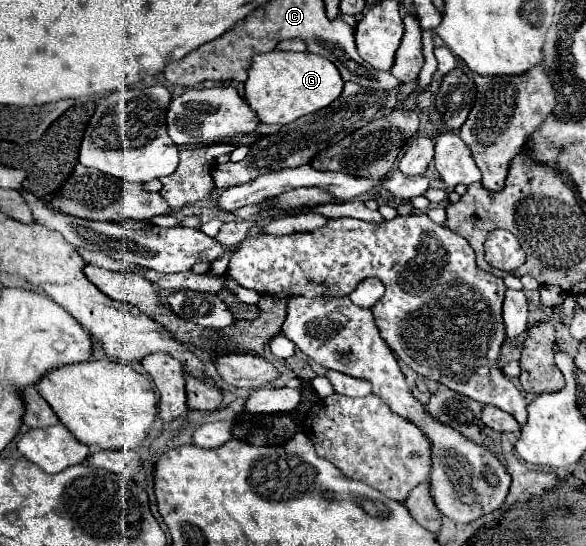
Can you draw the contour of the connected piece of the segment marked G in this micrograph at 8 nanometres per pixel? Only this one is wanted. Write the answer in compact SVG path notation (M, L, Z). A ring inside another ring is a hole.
M267 52L253 58L245 82L245 98L263 124L291 124L301 116L313 114L341 96L343 80L327 58L309 52Z

